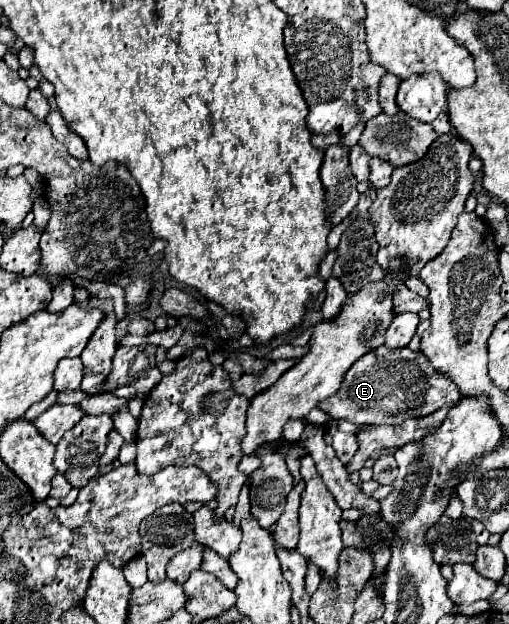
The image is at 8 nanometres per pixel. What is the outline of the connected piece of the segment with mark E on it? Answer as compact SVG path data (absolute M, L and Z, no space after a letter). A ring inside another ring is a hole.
M381 345L355 361L355 367L343 379L343 387L331 399L319 403L319 409L333 419L347 419L351 423L401 425L409 417L425 417L445 403L455 403L459 397L459 387L447 375L433 371L421 351L411 351L409 347L387 349Z

